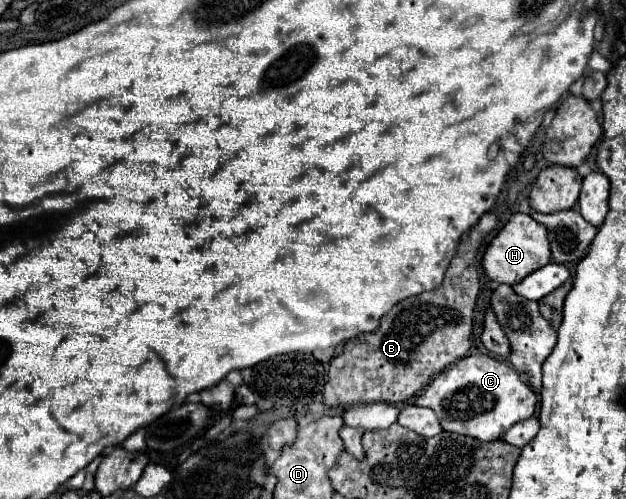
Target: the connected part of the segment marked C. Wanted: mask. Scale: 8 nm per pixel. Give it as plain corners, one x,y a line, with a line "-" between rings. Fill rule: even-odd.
484,353
468,355
438,373
414,401
418,407
432,409
444,431
478,441
500,439
514,423
530,419
536,411
536,403
538,397
532,387
528,387
510,365

